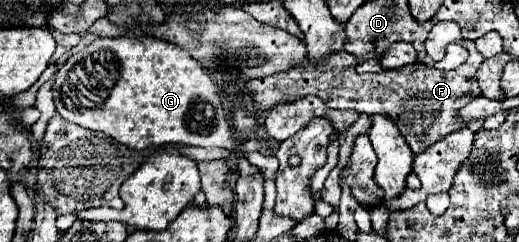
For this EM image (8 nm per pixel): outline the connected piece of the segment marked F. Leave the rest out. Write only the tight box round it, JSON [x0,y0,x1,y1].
[245,42,483,154]

